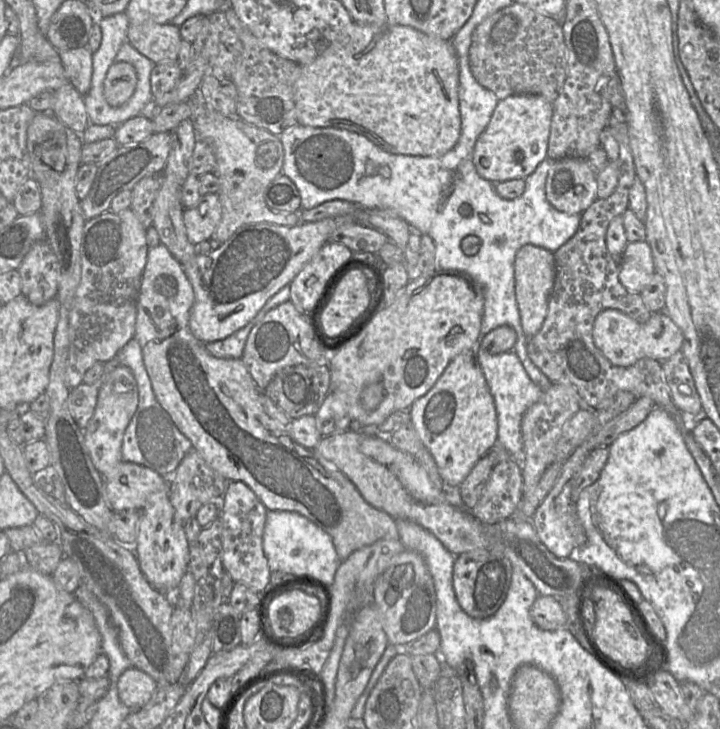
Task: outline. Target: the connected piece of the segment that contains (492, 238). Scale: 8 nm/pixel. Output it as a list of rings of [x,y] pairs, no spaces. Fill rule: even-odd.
[[[460,51],[458,64],[459,83],[463,83],[465,92],[458,96],[460,136],[456,145],[447,153],[440,156],[391,154],[378,147],[366,136],[344,128],[296,124],[286,128],[279,135],[284,148],[282,173],[296,185],[301,197],[301,210],[309,210],[324,202],[341,199],[352,202],[357,208],[389,210],[421,234],[429,235],[436,247],[438,268],[464,274],[482,289],[484,312],[480,328],[481,337],[499,326],[513,327],[517,334],[513,351],[522,362],[529,337],[523,331],[516,301],[515,255],[522,246],[527,244],[554,253],[575,234],[580,224],[580,215],[560,212],[547,201],[545,183],[551,166],[550,159],[544,159],[524,179],[524,192],[511,200],[498,196],[495,185],[477,174],[472,160],[474,145],[488,125],[499,99],[492,91],[478,83],[471,72],[469,62],[464,61],[464,68],[462,67]],[[469,235],[476,236],[480,240],[479,251],[474,255],[464,254],[461,248],[461,241]]]

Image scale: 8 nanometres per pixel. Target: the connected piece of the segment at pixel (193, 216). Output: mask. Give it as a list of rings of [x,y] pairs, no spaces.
[[[218,194],[202,195],[195,206],[183,211],[188,240],[193,245],[210,240],[221,216],[222,208]]]

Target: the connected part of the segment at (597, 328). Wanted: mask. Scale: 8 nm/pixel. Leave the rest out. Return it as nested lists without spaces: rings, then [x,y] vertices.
[[[609,308],[595,318],[593,339],[614,366],[628,367],[642,358],[667,360],[681,349],[684,337],[681,329],[664,312],[653,313],[646,323],[639,323],[623,312]]]

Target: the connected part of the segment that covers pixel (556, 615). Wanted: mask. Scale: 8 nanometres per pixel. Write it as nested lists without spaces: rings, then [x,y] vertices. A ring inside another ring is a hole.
[[[539,595],[530,609],[530,615],[542,630],[553,631],[566,626],[566,613],[560,600],[553,596]]]

